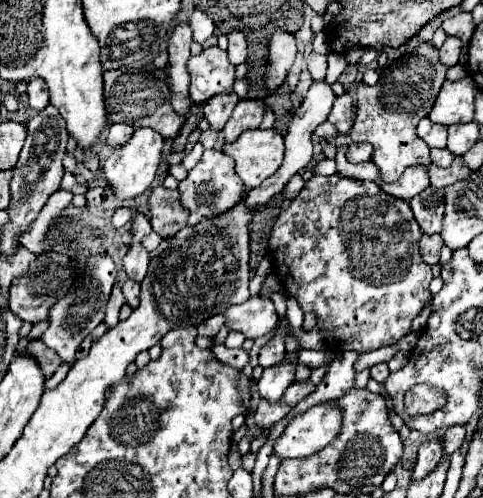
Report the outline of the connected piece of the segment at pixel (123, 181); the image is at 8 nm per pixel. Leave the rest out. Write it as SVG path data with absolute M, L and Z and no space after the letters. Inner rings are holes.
M147 127L135 129L133 137L125 145L117 147L103 163L103 175L105 175L107 183L109 183L109 187L121 199L133 199L133 197L141 195L157 175L157 167L161 163L163 145L165 145L165 137L161 133L157 133L153 129L147 129Z

